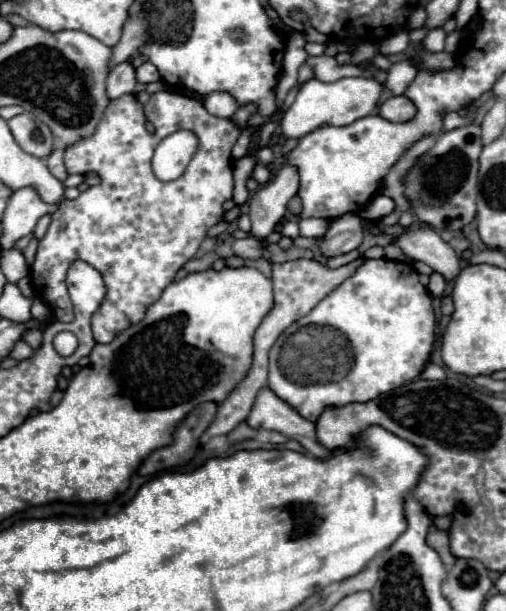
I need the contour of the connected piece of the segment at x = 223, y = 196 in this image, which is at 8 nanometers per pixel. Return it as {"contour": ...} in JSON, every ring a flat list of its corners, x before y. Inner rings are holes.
{"contour":[[171,90,155,92,149,96,149,102,145,106,135,98,135,94,125,94,117,100,111,100,105,108,101,124,97,124,97,132,93,132,93,136,87,136,87,140,79,140,77,144,65,148,67,172,101,172,103,182,99,186,87,188,75,200,63,200,59,204,59,208,51,214,51,226,45,238,39,242,37,258,31,266,31,276,37,276,39,294,47,300,55,320,59,318,59,322,71,322,73,312,71,300,67,300,65,274,71,262,83,260,97,268,107,284,107,302,95,312,91,320,95,340,111,342,127,326,137,324,145,316,147,308,157,302,161,292,175,280,179,268,195,256,207,230,223,218,223,202,233,196,231,148,237,138,239,130,231,124,231,120,211,116,201,103,185,94],[147,116,157,116,157,136,149,136,149,130,145,128],[175,130,191,130,197,134,197,158,189,162,185,174,181,174,177,180,161,182,153,176,151,158,157,144]]}

